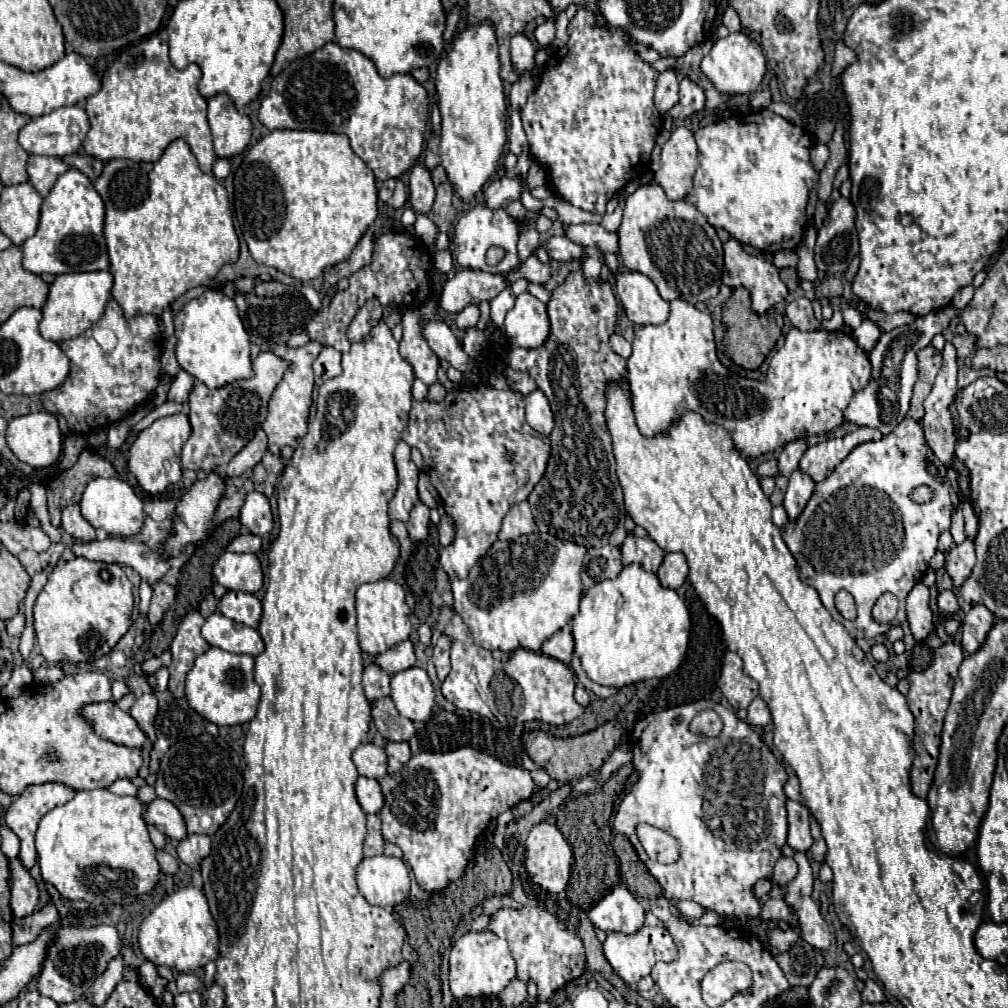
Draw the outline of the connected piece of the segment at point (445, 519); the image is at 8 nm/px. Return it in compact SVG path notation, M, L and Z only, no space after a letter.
M443 514L443 516L441 516L441 522L439 522L439 542L441 542L443 546L447 546L447 544L453 542L453 538L455 538L453 518L447 516L447 514Z

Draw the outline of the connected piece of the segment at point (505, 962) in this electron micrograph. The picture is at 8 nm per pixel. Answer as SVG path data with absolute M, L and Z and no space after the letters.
M469 932L451 948L449 986L455 998L499 994L515 976L515 960L509 952L507 940L497 938L493 932Z

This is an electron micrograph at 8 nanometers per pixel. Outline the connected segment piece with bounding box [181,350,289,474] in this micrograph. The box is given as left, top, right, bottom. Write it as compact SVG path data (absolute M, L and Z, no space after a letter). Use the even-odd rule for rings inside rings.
M261 352L253 360L255 376L249 380L237 380L225 388L209 390L205 384L195 384L189 396L189 420L191 420L191 438L185 442L181 452L181 464L199 474L209 474L213 470L225 470L227 462L255 436L263 426L267 416L267 406L273 390L283 378L287 360L277 358L273 352ZM225 424L225 426L223 426Z

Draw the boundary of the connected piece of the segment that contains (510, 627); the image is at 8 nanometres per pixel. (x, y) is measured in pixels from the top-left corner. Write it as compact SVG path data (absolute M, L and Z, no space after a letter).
M541 532L521 536L513 542L497 540L489 548L485 558L477 566L473 566L469 578L451 580L451 590L455 598L453 608L471 630L477 646L501 652L513 652L517 648L539 652L543 642L549 640L557 630L567 626L567 622L579 610L579 600L581 600L579 570L583 564L583 556L585 556L583 546L577 546L573 542L563 542L551 534L541 534Z

